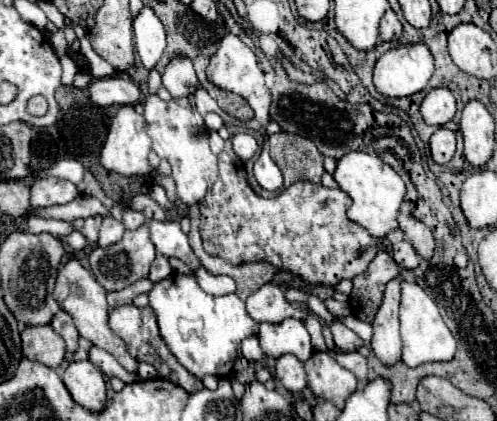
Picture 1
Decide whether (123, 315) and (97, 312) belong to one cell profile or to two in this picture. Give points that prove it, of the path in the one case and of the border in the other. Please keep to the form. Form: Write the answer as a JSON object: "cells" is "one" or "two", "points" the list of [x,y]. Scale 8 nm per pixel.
{"cells":"two","points":[[110,310],[108,324],[112,332],[126,343],[128,352],[139,361]]}

